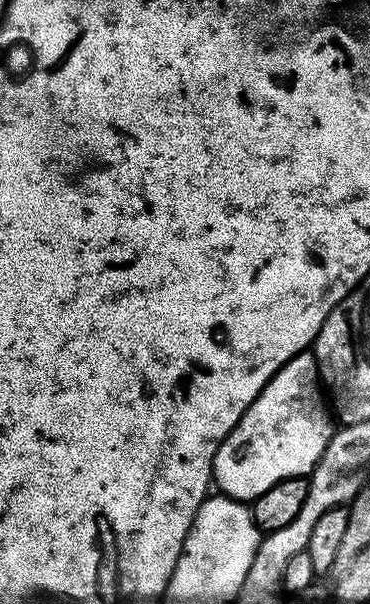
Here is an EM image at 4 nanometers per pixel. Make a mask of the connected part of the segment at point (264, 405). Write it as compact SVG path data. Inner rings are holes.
M303 352L288 360L281 368L270 377L270 382L256 396L256 400L239 420L233 432L222 441L214 457L214 477L223 495L227 498L239 500L255 500L268 492L278 482L288 478L300 478L309 475L318 465L324 448L330 442L332 414L322 403L324 390L318 377L318 365L313 353Z

